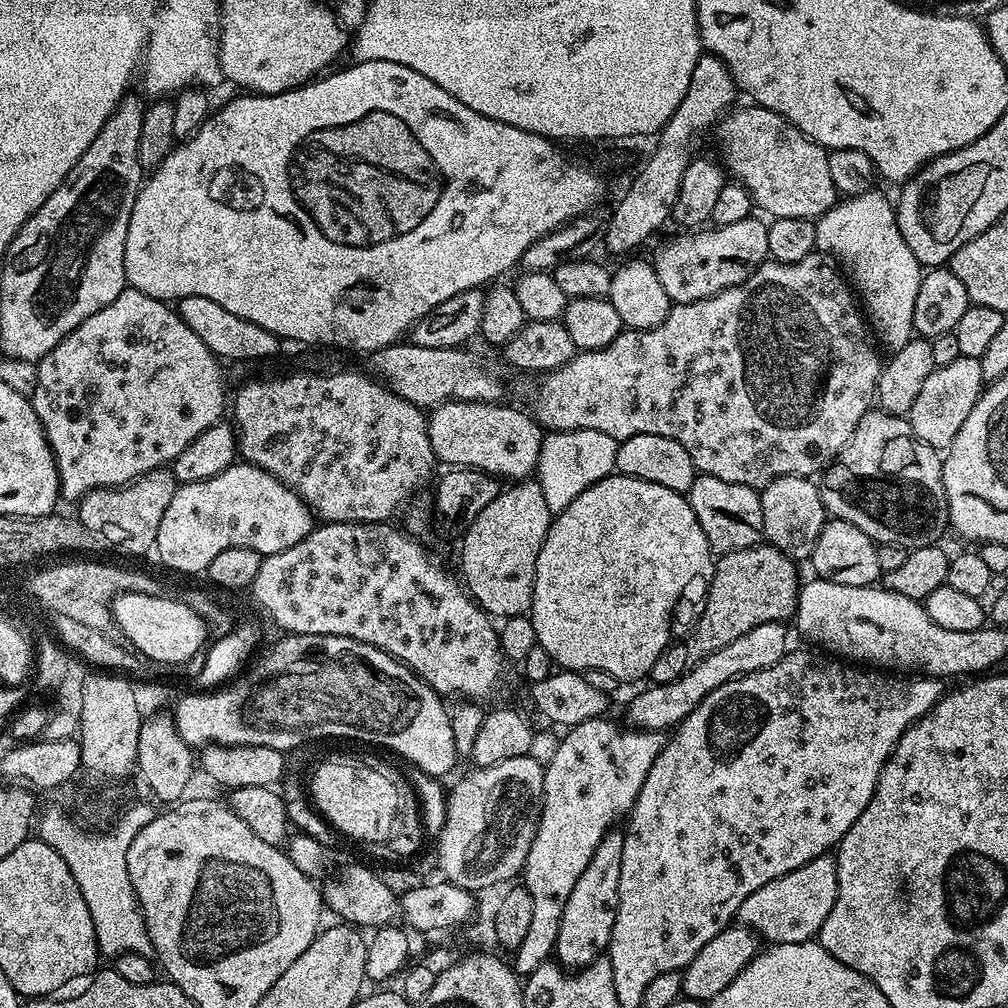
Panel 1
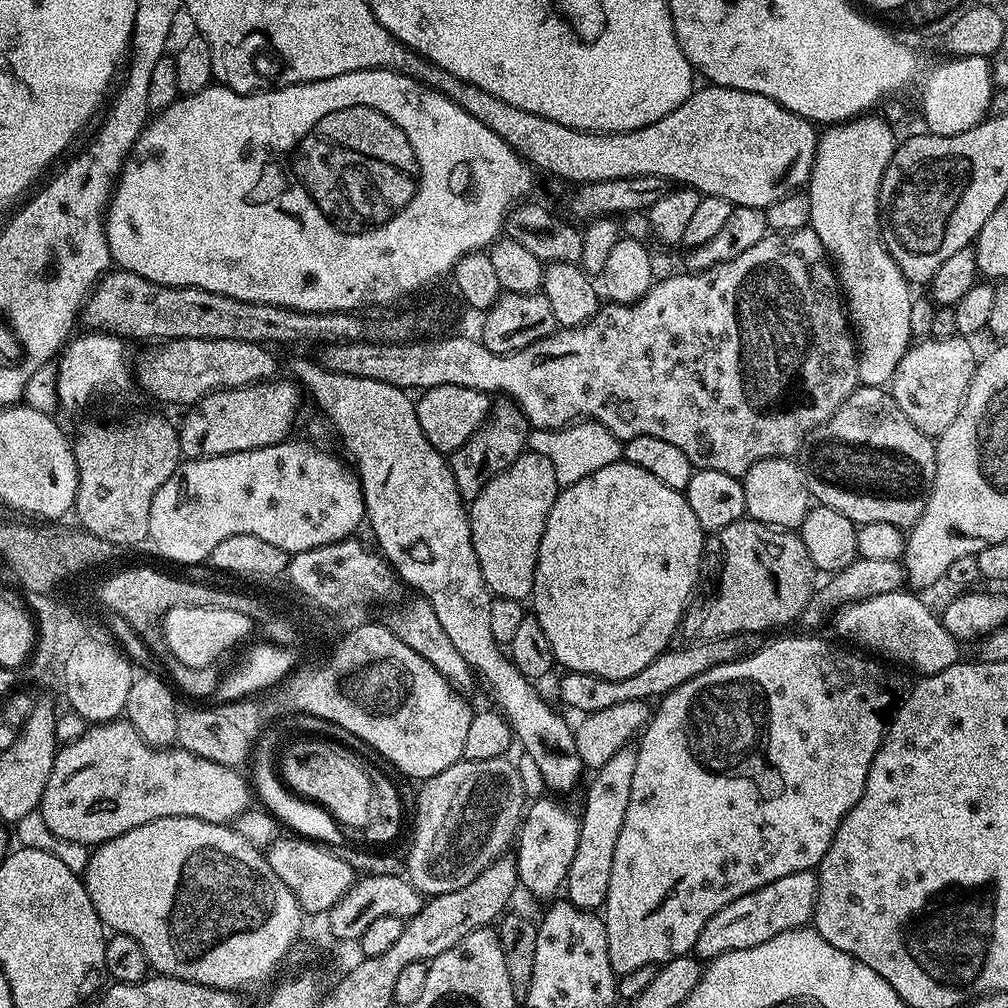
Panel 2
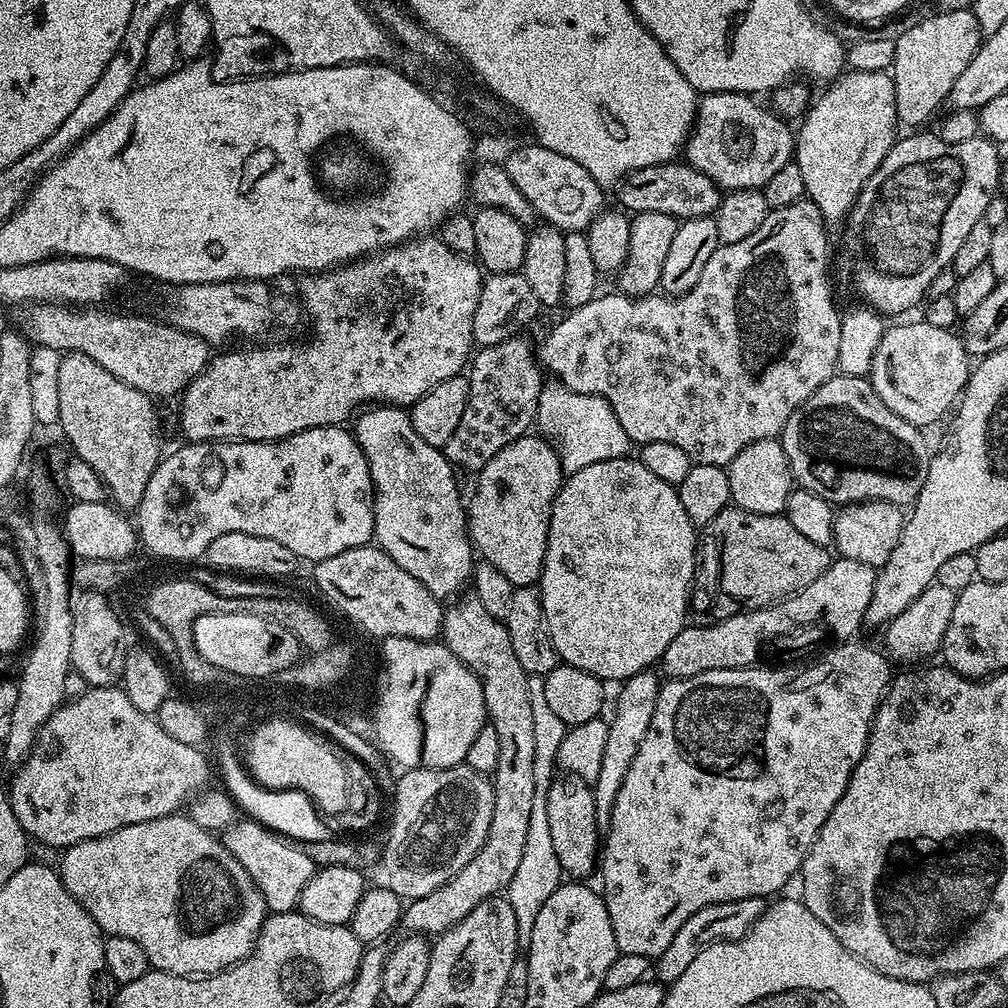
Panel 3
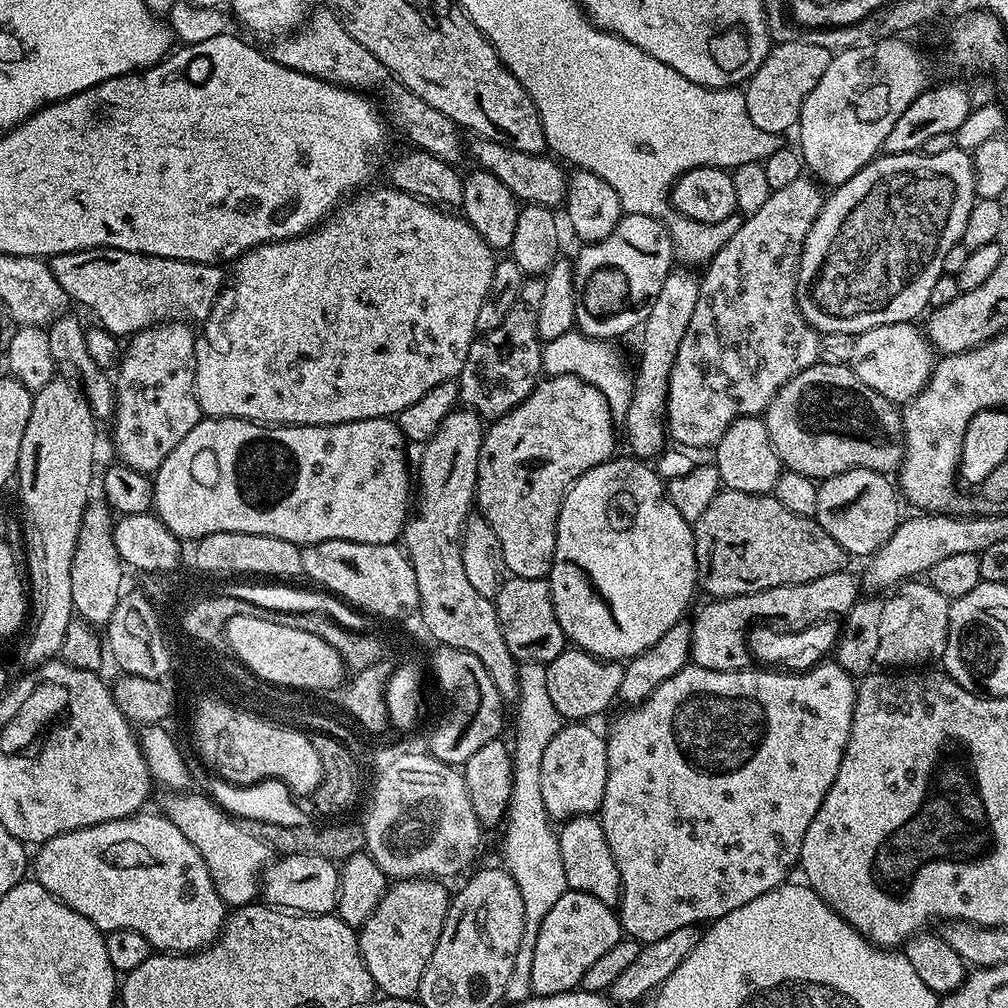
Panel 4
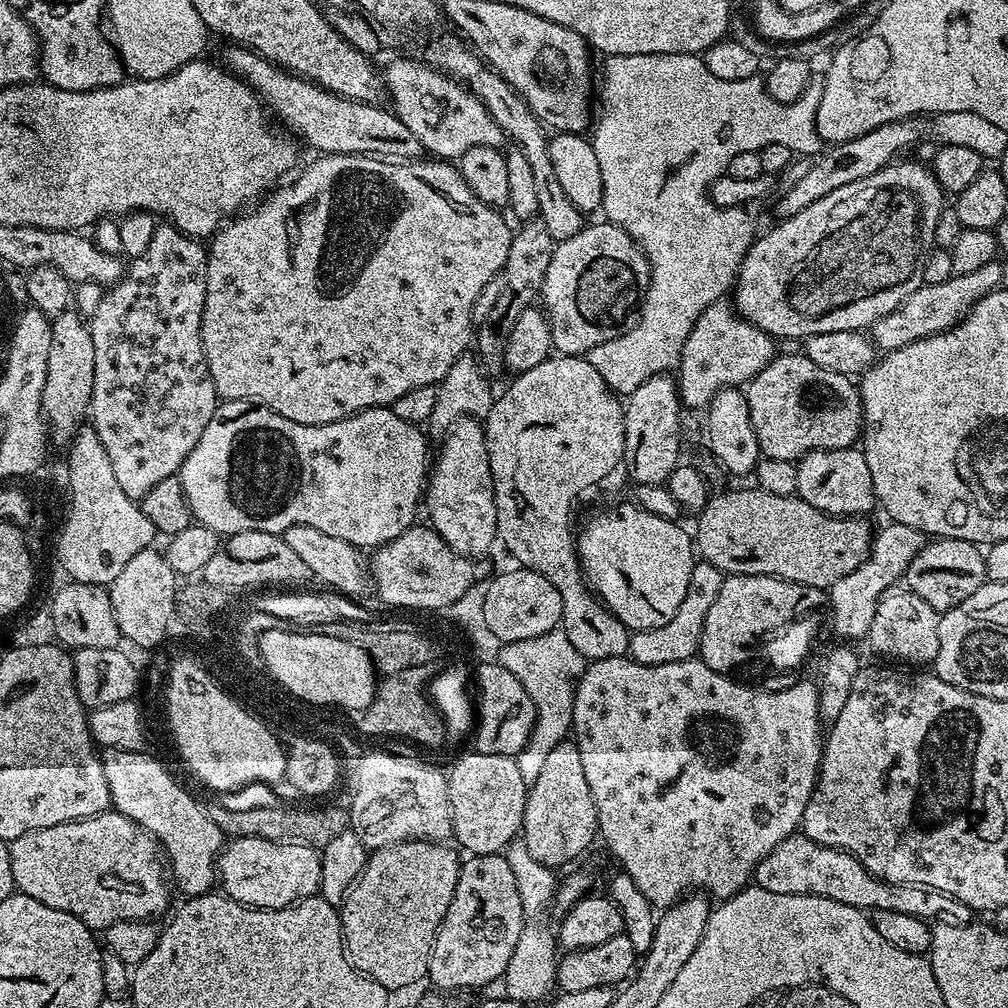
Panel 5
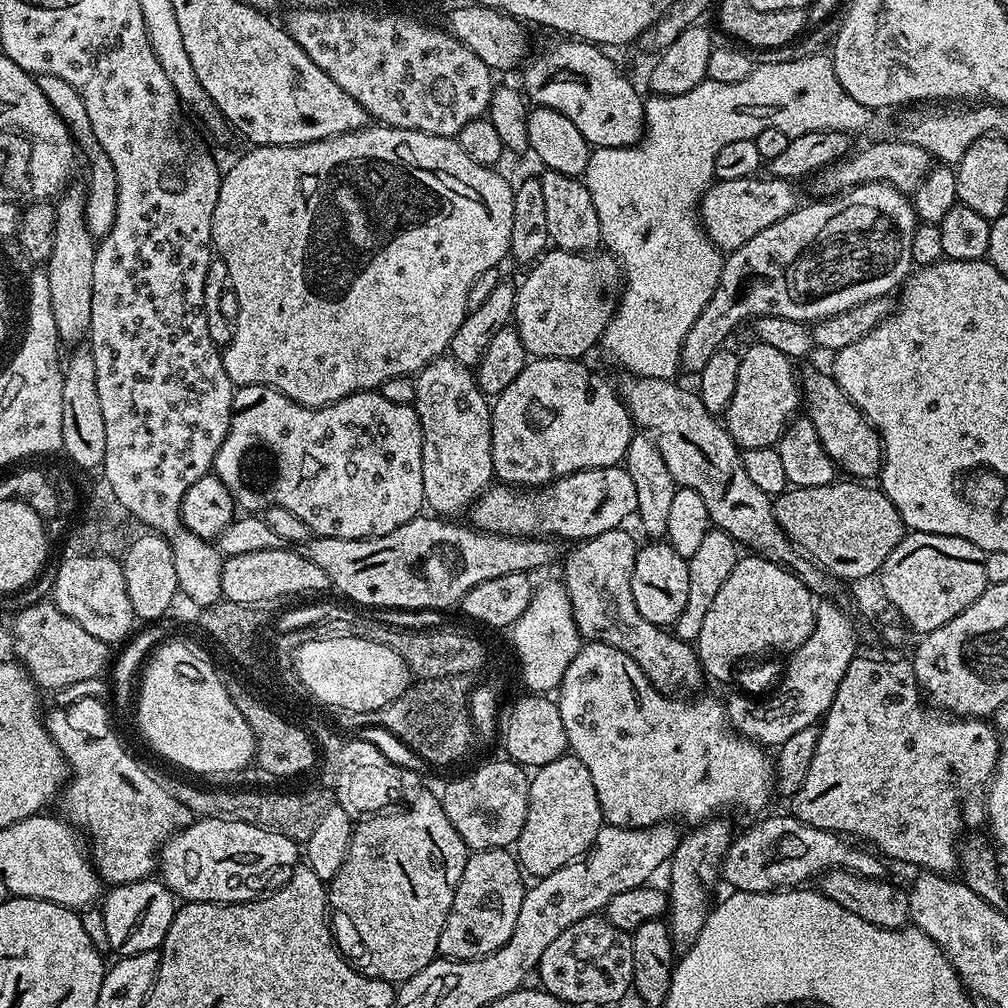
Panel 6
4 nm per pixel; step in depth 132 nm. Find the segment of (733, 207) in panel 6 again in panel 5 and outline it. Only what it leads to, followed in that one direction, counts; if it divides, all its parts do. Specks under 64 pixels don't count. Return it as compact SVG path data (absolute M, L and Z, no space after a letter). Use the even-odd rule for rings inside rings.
M909 118L886 122L858 138L825 147L813 159L817 160L789 186L788 192L781 191L775 197L777 217L798 214L798 210L806 210L810 202L818 202L818 198L826 198L826 194L831 194L833 190L838 190L841 186L850 186L850 182L858 182L862 178L870 178L870 174L878 174L878 170L882 170L899 157L896 156L899 152L906 151L911 144L916 144L923 138L922 121L923 119L920 118Z

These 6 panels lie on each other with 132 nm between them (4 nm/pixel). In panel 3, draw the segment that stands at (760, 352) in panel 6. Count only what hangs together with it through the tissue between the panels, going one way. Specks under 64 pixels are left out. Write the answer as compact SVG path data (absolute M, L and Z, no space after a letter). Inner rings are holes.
M837 374L822 382L816 390L811 392L808 397L793 410L788 420L785 421L784 430L780 433L778 439L780 445L786 450L786 458L792 471L793 481L795 481L799 487L818 494L823 500L829 501L836 506L854 504L862 500L888 500L892 504L904 506L909 502L915 501L916 496L920 493L922 486L926 482L930 451L928 452L928 444L924 441L924 435L925 433L921 431L921 429L915 428L910 422L906 422L906 418L898 418L898 414L894 414L894 410L890 410L890 406L886 406L886 402L882 402L880 395L872 388L871 379L863 376Z

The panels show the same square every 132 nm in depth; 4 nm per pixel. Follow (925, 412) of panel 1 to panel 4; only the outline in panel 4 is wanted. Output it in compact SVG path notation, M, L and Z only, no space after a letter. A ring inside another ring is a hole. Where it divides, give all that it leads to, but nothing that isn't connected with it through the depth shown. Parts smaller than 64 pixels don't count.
M915 323L887 324L859 333L851 341L846 363L870 390L893 402L912 400L926 386L932 373L934 349ZM917 328L917 329L916 329ZM853 343L853 344L852 344ZM900 400L900 401L899 401Z

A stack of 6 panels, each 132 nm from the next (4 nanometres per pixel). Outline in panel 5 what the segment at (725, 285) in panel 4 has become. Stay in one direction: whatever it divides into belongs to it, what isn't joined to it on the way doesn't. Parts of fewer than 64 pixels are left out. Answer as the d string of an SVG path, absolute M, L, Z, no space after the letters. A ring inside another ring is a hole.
M717 302L706 306L686 338L686 346L678 365L678 391L683 407L707 409L708 403L725 388L747 385L772 357L777 355L773 337L767 336L758 326L743 320L731 303Z

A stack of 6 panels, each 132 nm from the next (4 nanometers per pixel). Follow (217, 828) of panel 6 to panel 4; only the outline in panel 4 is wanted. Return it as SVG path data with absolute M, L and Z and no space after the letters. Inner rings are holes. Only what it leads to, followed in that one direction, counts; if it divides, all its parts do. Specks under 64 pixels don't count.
M290 852L276 859L262 873L263 903L297 914L327 916L335 913L340 889L340 870L333 861L305 852Z

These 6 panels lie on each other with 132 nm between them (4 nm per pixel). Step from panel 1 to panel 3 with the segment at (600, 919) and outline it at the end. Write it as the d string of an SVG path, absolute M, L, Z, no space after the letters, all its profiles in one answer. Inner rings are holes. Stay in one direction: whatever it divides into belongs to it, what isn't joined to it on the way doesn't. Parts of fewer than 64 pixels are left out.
M652 670L639 672L638 674L634 674L632 677L630 677L630 679L623 681L623 683L619 685L620 693L618 693L616 696L616 717L611 717L611 719L608 720L608 737L606 738L606 750L602 750L602 770L598 770L598 778L594 781L591 781L592 793L594 794L594 802L596 803L596 821L601 826L607 826L607 824L610 822L610 818L612 817L612 803L614 802L614 798L618 798L618 790L622 790L622 782L626 778L626 770L630 768L630 762L634 760L634 754L638 754L642 738L646 738L646 730L650 730L650 722L654 718L654 706L658 702L658 694L660 693L662 687L661 677L659 675L656 677L654 673L655 671Z

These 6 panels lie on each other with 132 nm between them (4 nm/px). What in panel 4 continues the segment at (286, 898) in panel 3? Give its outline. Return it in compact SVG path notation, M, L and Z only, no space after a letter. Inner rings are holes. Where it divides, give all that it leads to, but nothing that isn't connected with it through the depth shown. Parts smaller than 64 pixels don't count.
M177 791L165 796L163 815L174 822L174 826L178 826L178 830L182 830L186 838L190 838L194 850L202 854L214 886L225 905L238 909L243 904L253 903L262 888L262 873L270 863L268 845L254 838L254 834L243 823L237 822L215 801L199 791Z

